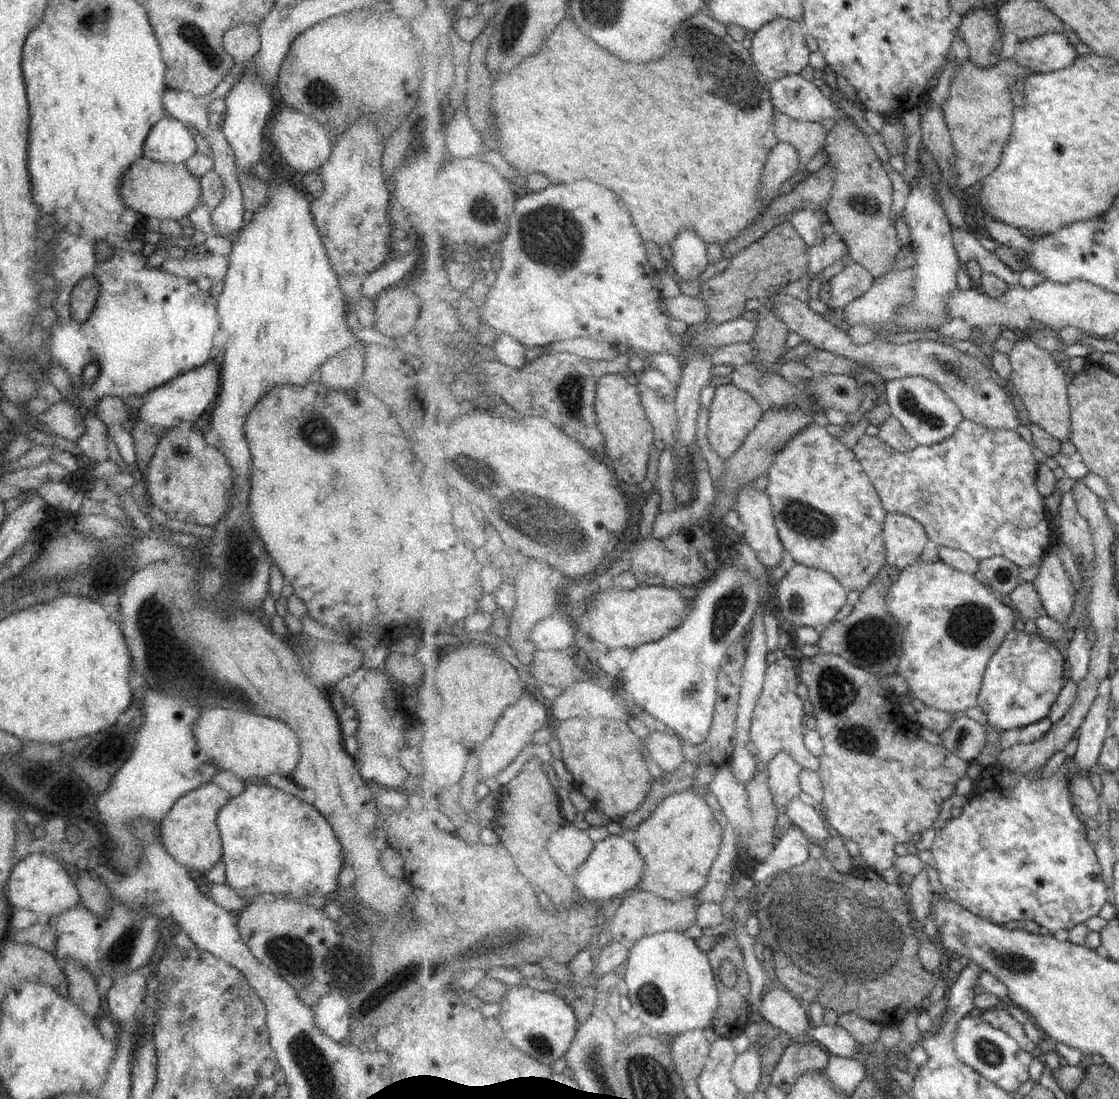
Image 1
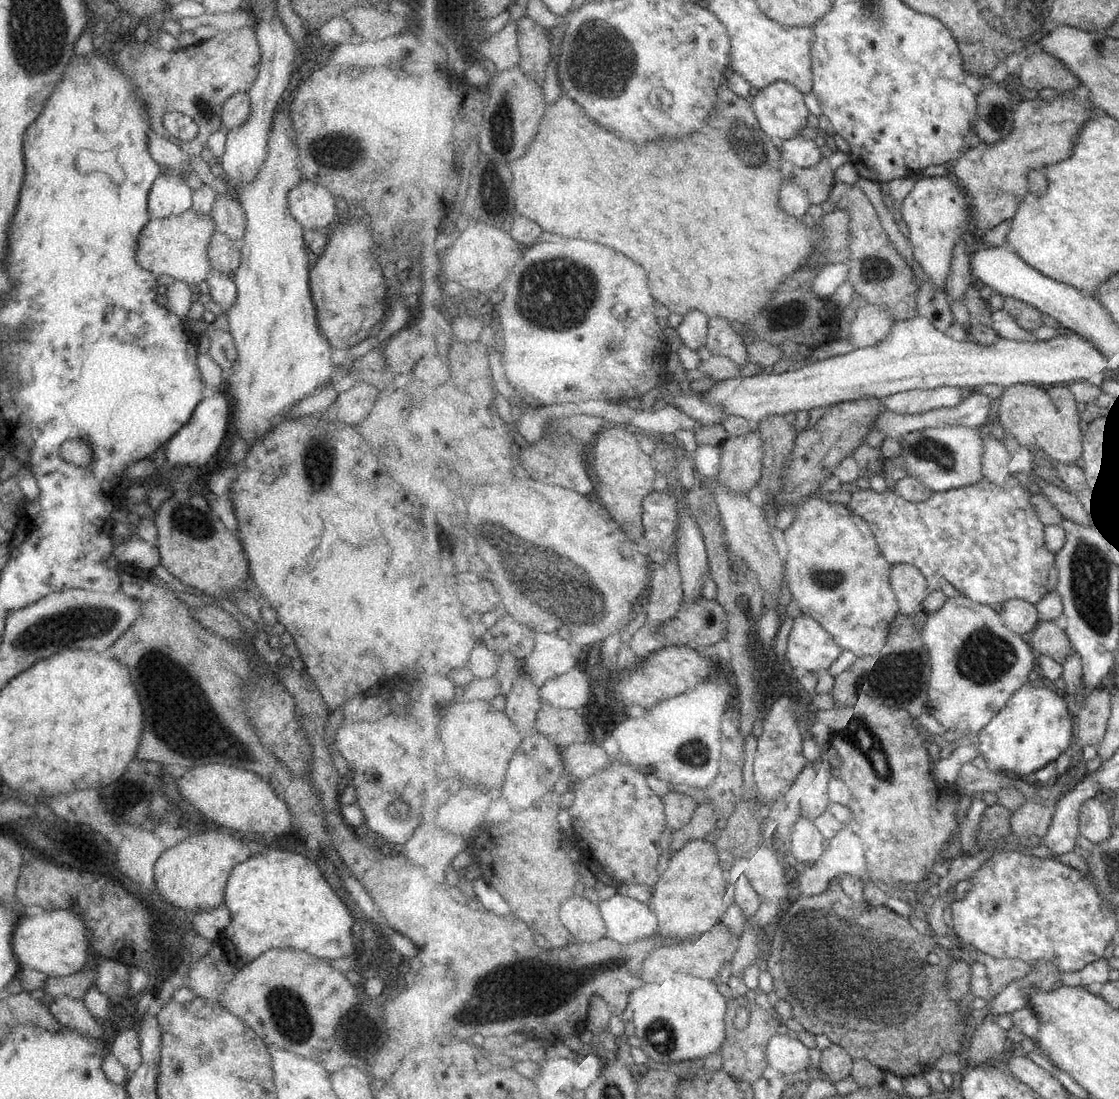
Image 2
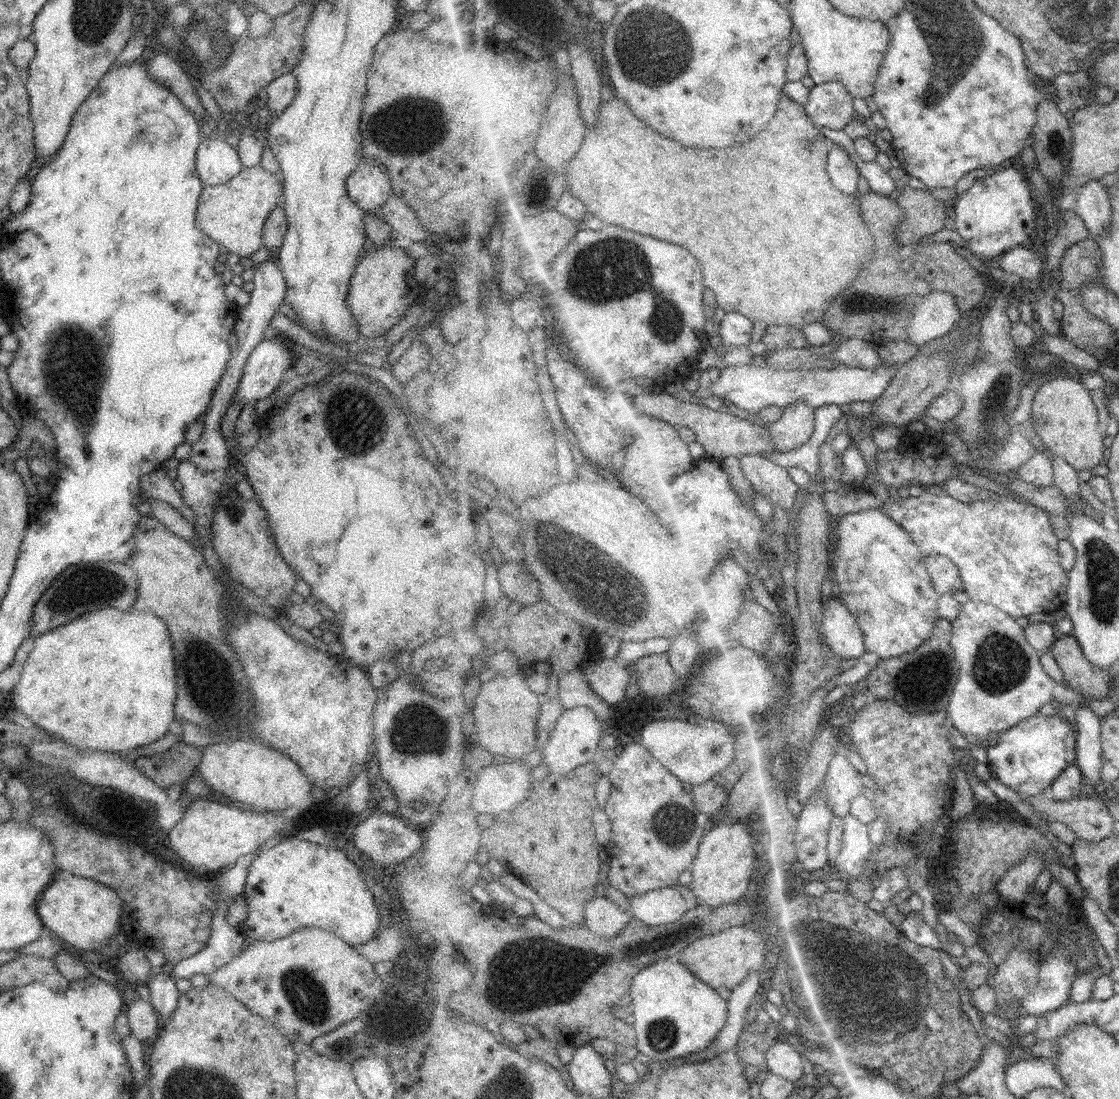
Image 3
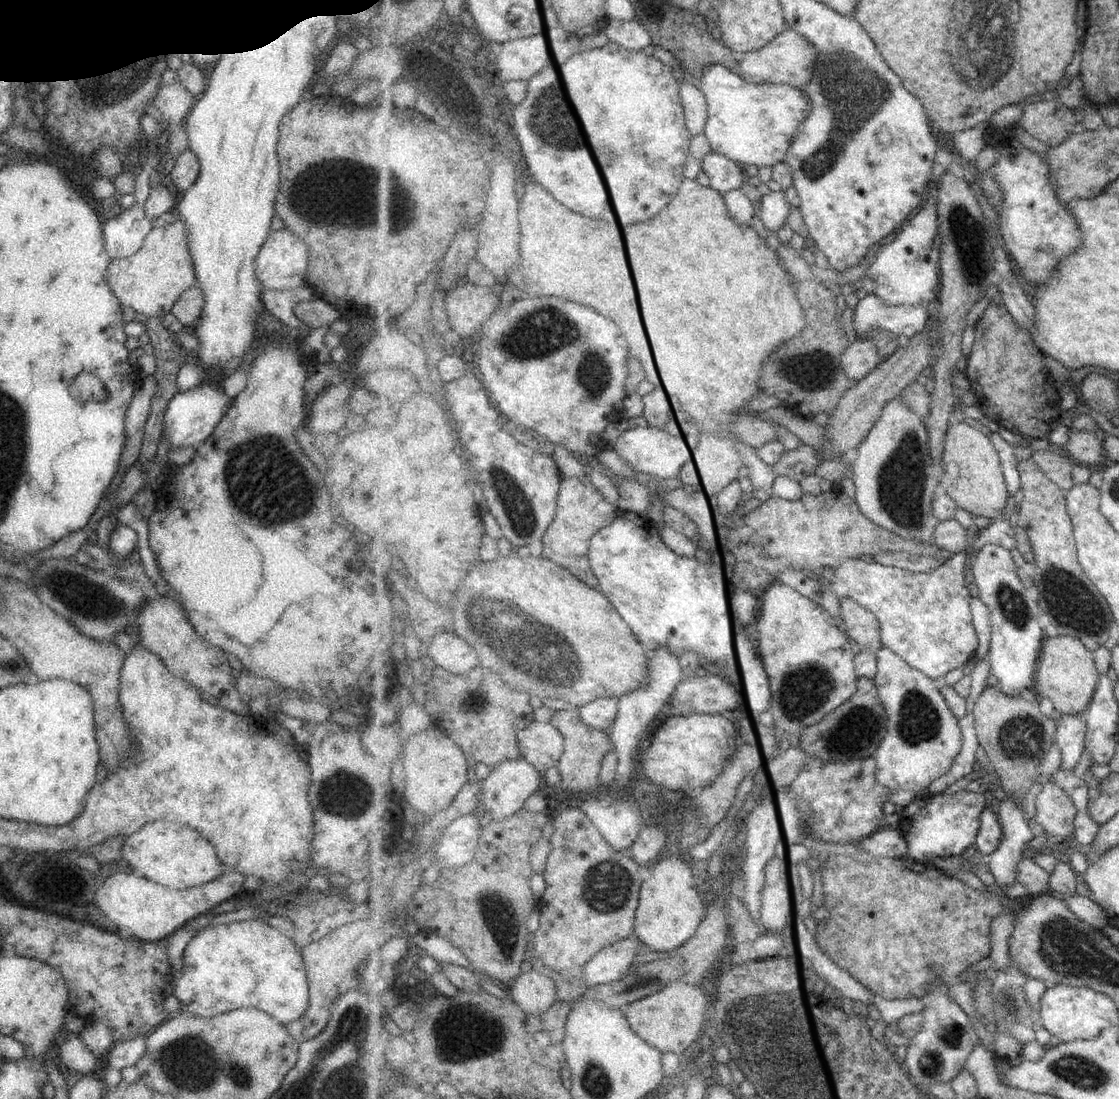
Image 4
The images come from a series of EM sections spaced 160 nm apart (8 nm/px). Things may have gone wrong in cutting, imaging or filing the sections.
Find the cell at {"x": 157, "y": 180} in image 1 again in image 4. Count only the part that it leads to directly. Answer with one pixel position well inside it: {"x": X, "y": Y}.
{"x": 149, "y": 282}

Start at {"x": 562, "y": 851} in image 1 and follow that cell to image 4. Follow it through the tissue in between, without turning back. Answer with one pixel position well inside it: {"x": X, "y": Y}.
{"x": 537, "y": 994}

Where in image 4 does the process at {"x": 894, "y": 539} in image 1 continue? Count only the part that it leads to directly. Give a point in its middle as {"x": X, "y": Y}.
{"x": 863, "y": 626}

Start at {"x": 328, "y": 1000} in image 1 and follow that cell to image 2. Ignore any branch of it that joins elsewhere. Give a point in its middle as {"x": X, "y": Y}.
{"x": 350, "y": 1085}

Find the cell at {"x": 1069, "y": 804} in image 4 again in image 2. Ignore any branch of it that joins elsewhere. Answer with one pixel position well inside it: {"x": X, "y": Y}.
{"x": 1093, "y": 722}

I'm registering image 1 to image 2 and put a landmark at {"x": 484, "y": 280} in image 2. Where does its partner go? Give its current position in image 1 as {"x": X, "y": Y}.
{"x": 488, "y": 222}

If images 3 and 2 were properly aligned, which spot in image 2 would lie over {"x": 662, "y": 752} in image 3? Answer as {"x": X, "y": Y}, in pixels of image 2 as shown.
{"x": 638, "y": 760}

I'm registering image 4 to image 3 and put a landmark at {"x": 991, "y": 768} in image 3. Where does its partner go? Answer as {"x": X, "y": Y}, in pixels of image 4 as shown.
{"x": 910, "y": 825}

